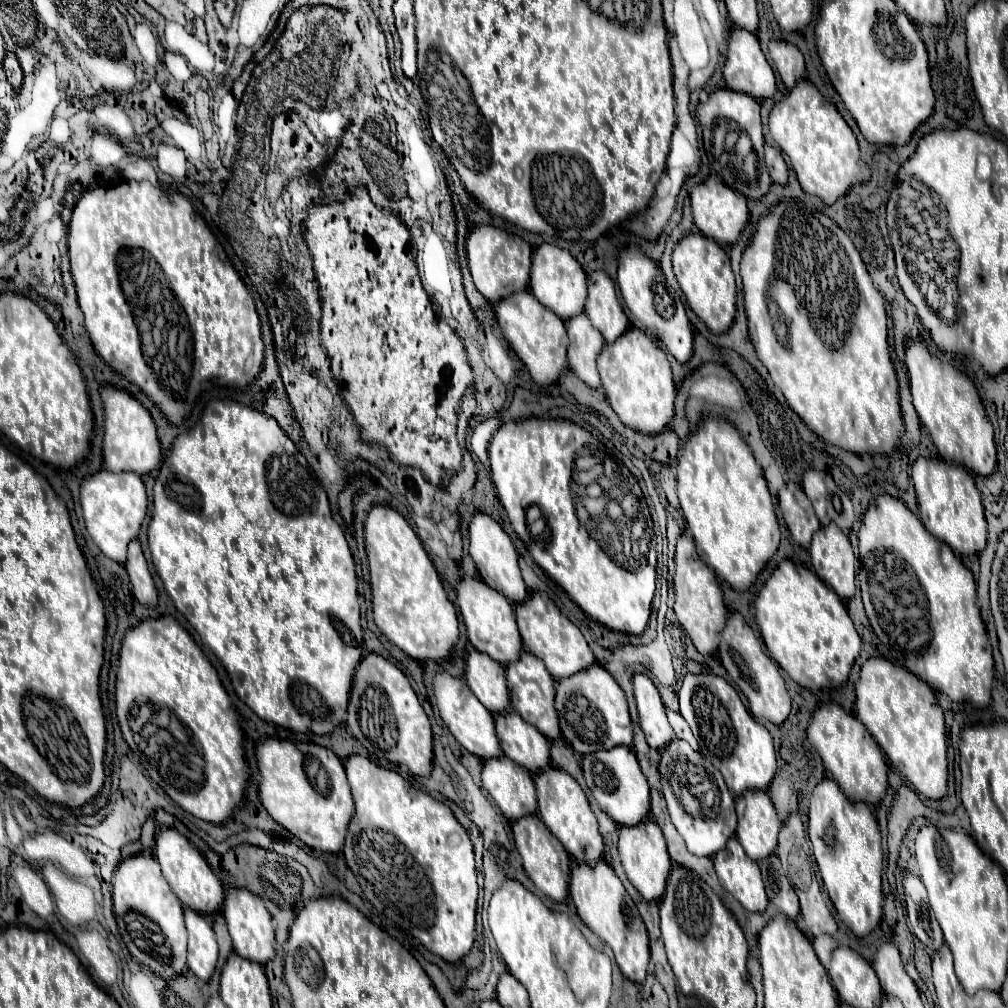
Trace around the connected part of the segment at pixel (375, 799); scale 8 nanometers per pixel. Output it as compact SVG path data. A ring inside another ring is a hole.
M351 754L345 760L345 772L355 800L355 814L351 818L355 828L347 830L343 854L357 876L365 898L389 920L411 932L411 936L429 952L451 964L461 962L475 942L475 908L479 894L473 844L465 828L455 820L453 812L445 804L413 788L397 772L381 768L359 754Z

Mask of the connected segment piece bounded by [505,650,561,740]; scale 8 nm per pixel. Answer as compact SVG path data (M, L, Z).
M527 650L521 652L517 662L509 662L505 666L507 672L507 686L511 692L511 706L521 714L523 720L531 722L535 728L539 728L547 738L559 740L559 722L557 722L557 710L555 710L555 688L553 688L553 678L543 666L539 658L529 654Z

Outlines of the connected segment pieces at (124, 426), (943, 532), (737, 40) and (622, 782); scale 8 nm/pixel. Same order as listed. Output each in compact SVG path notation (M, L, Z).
M103 386L99 390L103 412L105 412L105 434L103 434L103 464L111 472L123 472L131 470L139 476L153 472L161 462L161 446L155 432L155 422L145 410L145 406L135 400L131 394L125 394L125 390L115 390L115 386Z
M917 458L911 468L911 478L917 492L919 516L925 528L939 540L947 542L957 554L977 554L987 542L985 508L975 480L963 466L953 466L941 458Z
M739 26L731 30L723 78L729 90L743 90L757 100L773 96L777 90L775 74L761 52L757 36Z
M615 746L611 750L601 750L583 756L581 762L589 790L593 792L599 808L623 826L635 826L649 814L649 786L639 770L639 762L629 748Z

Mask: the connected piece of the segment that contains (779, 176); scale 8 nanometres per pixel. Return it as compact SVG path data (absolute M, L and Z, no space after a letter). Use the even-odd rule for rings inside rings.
M767 144L765 146L765 162L767 162L767 170L769 170L771 180L777 184L787 184L787 166L781 156L781 150Z

